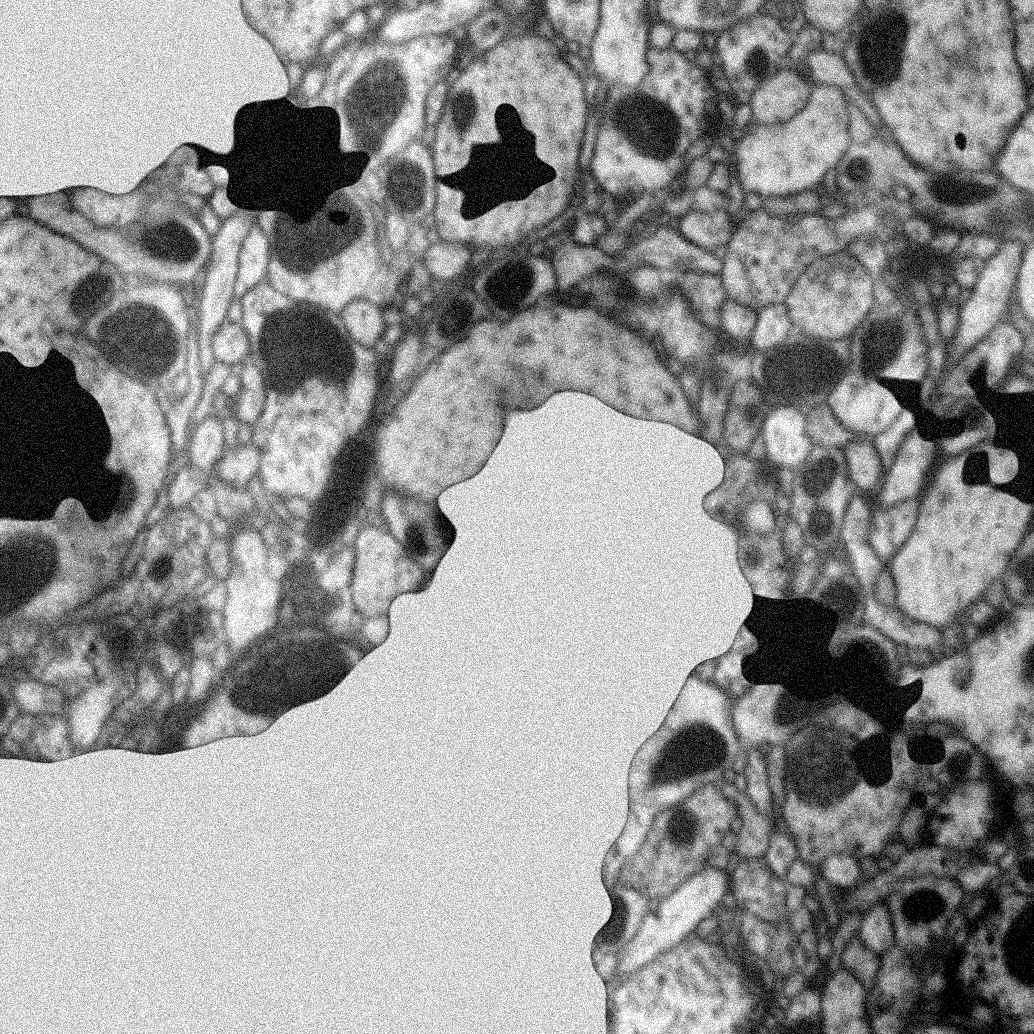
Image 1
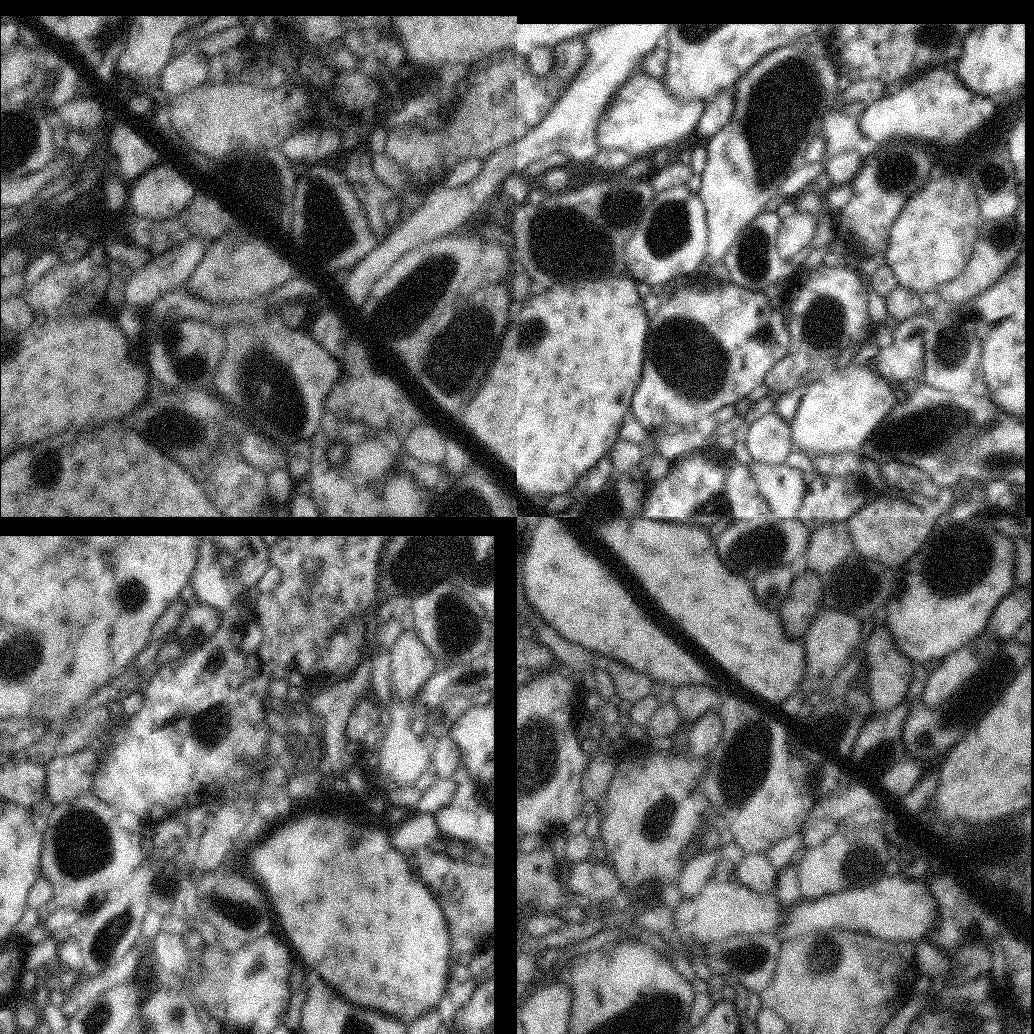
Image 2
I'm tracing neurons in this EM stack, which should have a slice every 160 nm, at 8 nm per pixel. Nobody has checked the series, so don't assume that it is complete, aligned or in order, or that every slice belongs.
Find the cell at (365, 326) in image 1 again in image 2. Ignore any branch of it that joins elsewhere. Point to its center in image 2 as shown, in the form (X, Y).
(424, 443)

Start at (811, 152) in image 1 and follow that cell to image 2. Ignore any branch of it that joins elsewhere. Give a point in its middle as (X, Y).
(839, 410)

